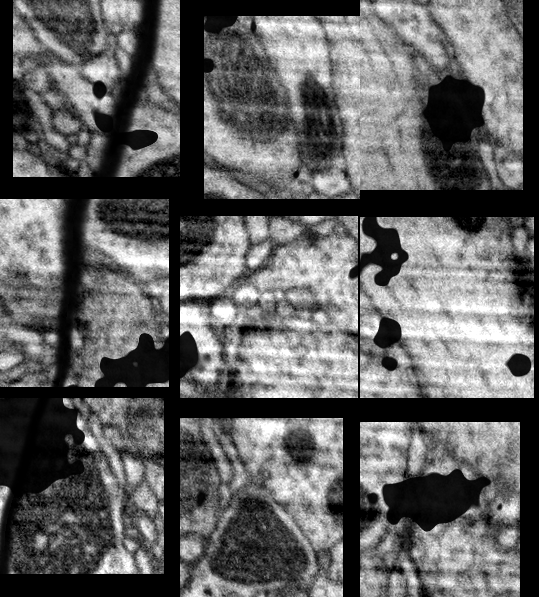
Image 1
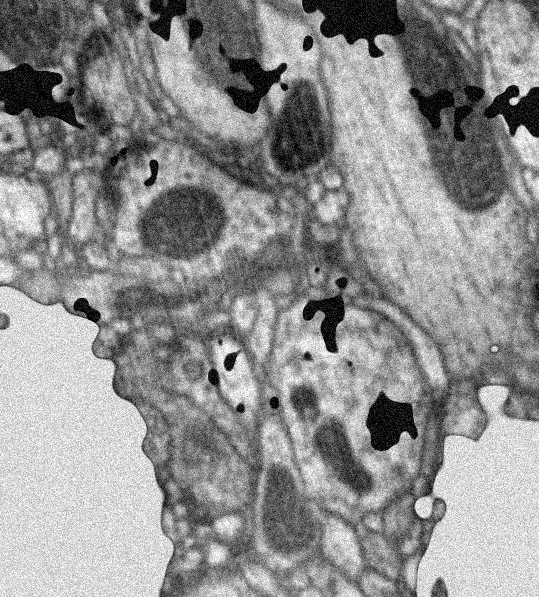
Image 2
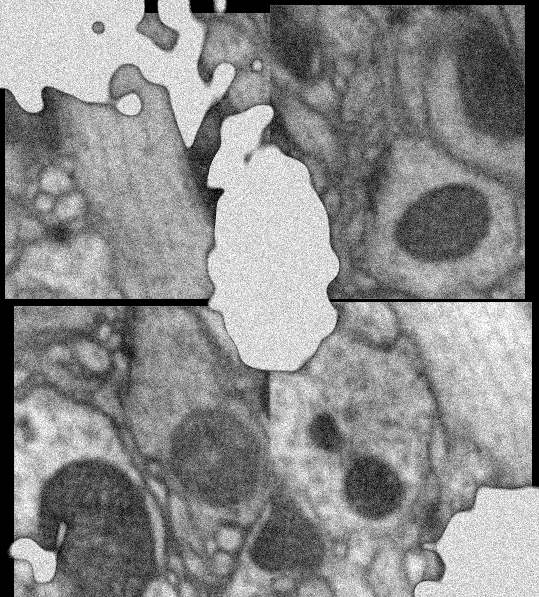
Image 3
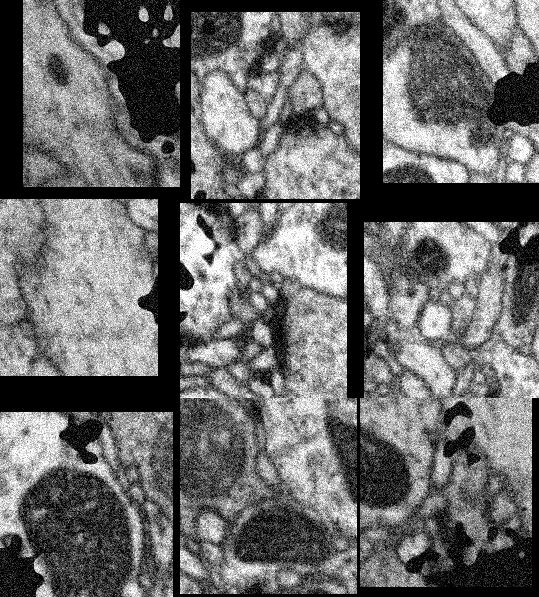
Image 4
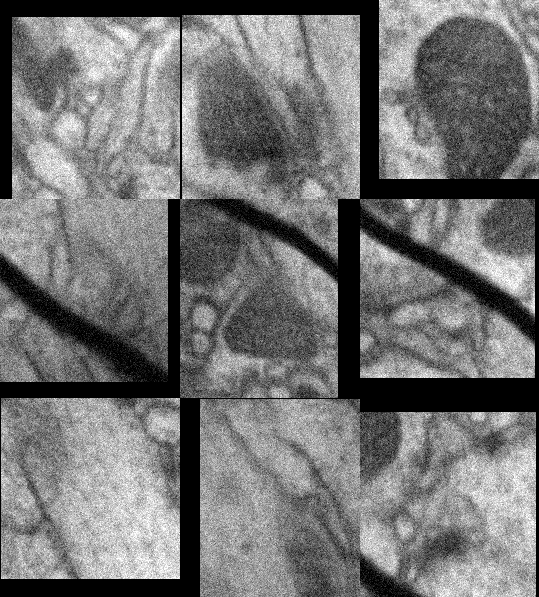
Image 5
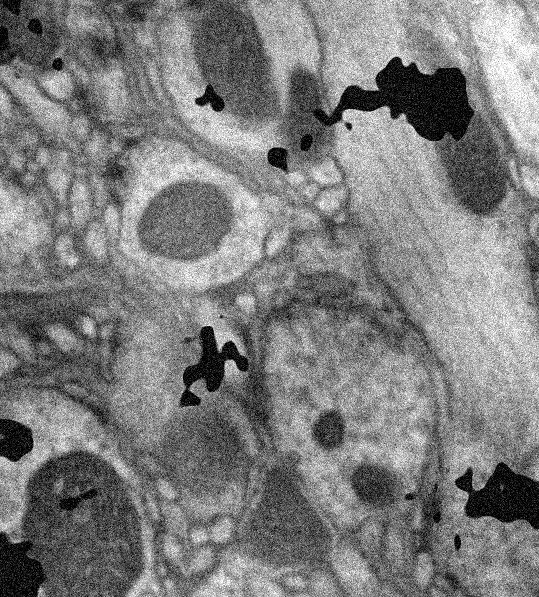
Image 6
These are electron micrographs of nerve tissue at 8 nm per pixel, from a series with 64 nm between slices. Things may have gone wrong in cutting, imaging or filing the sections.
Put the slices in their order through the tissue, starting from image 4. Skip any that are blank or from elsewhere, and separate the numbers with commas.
4, 5, 3, 1, 6, 2

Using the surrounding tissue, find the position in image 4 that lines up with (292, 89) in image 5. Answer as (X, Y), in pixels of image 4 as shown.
(501, 46)

